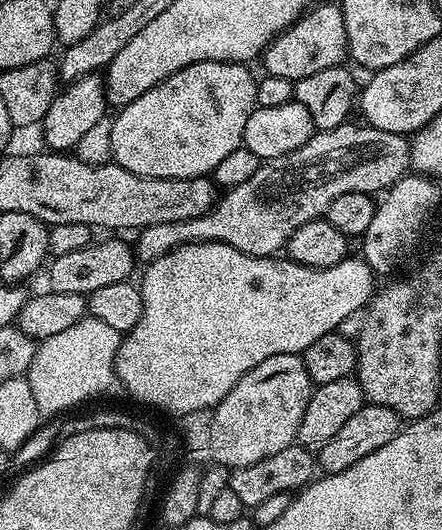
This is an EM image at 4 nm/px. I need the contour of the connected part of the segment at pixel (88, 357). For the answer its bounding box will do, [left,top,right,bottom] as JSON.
[25,315,123,417]

